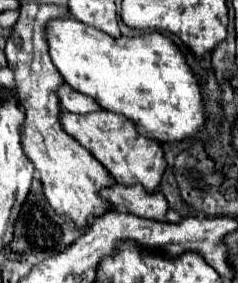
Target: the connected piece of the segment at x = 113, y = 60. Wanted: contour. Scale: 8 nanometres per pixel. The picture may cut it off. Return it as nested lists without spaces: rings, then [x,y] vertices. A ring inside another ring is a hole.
[[[64,16],[46,24],[46,42],[50,58],[66,82],[56,90],[64,110],[88,114],[104,108],[122,114],[140,128],[140,134],[156,142],[184,140],[194,136],[204,124],[202,88],[168,36],[150,32],[136,38],[112,38]]]

